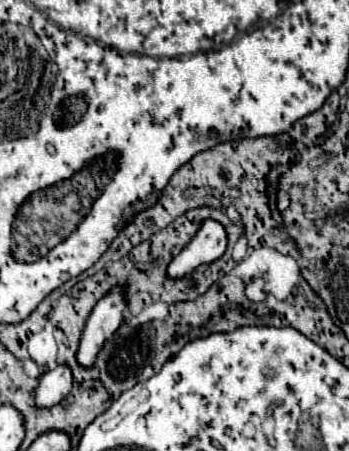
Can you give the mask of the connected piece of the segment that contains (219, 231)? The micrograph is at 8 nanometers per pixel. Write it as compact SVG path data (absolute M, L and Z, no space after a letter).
M204 219L194 239L180 251L180 255L176 255L170 261L166 275L170 279L182 279L196 267L220 259L226 251L226 245L228 245L228 233L224 225L214 219Z

